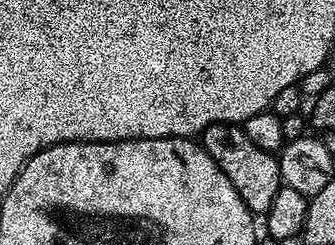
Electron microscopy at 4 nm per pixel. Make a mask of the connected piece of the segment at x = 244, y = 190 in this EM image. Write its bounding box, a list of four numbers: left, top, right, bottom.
[199,124,283,214]

